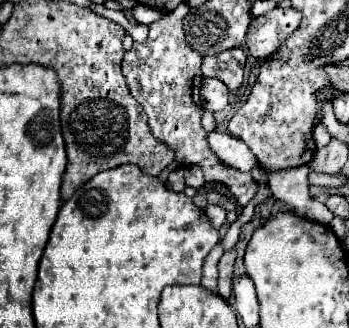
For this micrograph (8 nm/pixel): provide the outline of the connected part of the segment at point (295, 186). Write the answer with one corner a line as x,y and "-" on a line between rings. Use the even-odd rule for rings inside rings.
309,166
271,172
267,186
273,198
287,204
297,216
307,218
311,222
319,222
319,224
329,224
333,214
327,210
325,204
317,202
309,194
307,174
309,174

